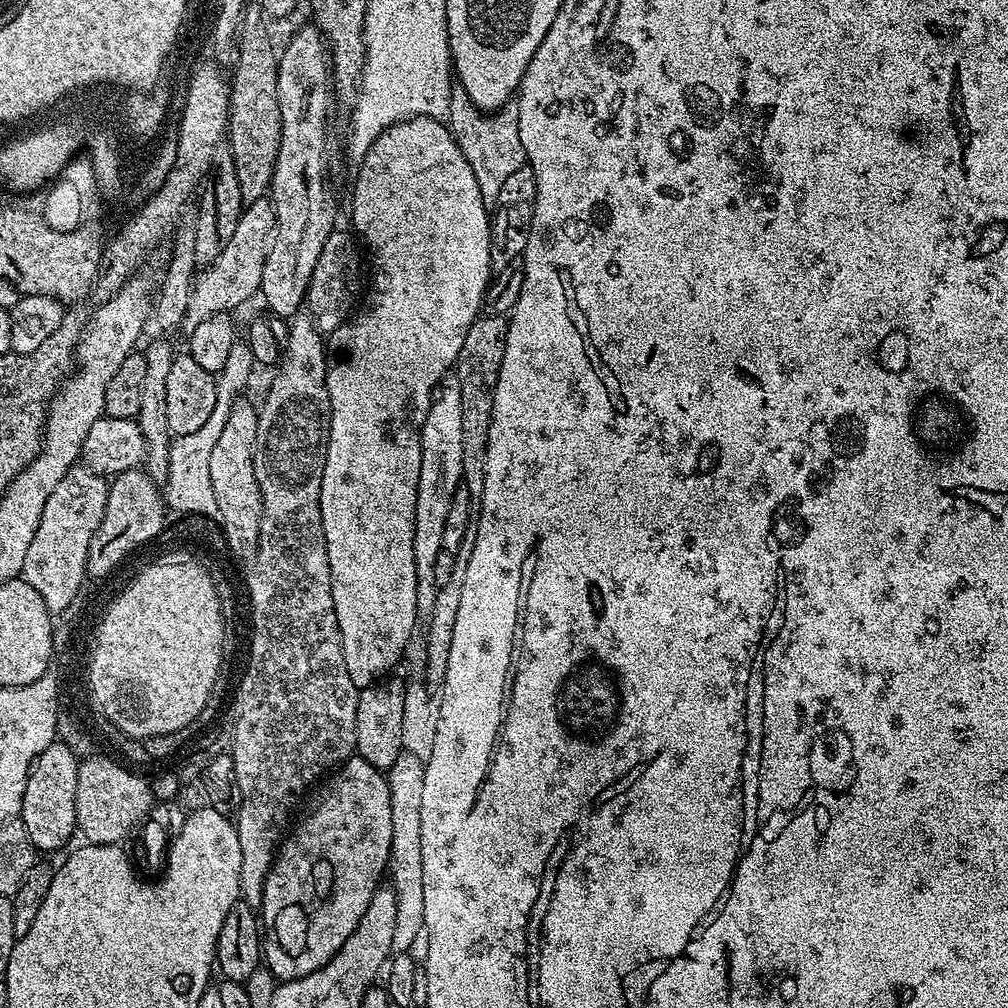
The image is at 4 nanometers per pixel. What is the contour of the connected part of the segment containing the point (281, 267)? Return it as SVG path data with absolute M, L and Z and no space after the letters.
M315 26L300 28L288 40L288 45L282 48L278 56L280 65L278 66L278 106L282 114L282 134L280 135L280 145L276 155L276 165L272 175L272 187L270 189L270 199L276 208L276 237L274 246L270 246L270 254L266 258L266 266L262 266L262 282L260 283L259 295L264 296L264 304L276 318L291 318L305 307L310 278L314 274L314 266L318 266L318 254L322 254L322 246L326 246L326 238L337 227L336 224L336 196L332 193L332 188L328 185L328 111L332 108L334 101L334 85L332 83L332 69L330 67L330 53L328 43L324 40L324 35Z

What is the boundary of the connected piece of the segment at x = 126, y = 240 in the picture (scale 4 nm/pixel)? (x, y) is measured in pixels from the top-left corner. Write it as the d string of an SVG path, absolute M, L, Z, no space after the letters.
M202 71L196 76L195 83L192 84L191 100L188 100L187 115L183 115L180 129L177 134L177 158L174 160L173 168L165 178L164 184L153 193L148 201L140 208L131 213L129 220L113 234L105 243L104 253L100 260L100 274L96 278L94 285L95 295L100 295L101 301L108 300L114 294L122 290L126 281L135 277L143 266L144 259L163 240L164 235L171 233L177 227L176 219L184 212L184 207L188 204L188 195L201 187L200 179L207 177L212 171L213 161L216 159L216 152L225 143L228 130L228 99L230 98L230 84L220 80L216 71Z

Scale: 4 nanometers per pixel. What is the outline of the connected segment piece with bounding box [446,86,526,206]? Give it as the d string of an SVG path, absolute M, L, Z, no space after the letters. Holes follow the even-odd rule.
M456 86L452 89L452 101L448 107L446 123L452 129L452 137L458 142L462 154L466 154L470 170L477 172L478 190L482 190L484 203L495 205L502 185L508 177L510 164L512 168L520 168L526 162L522 138L518 134L518 110L514 106L505 106L491 114L485 114L472 105L463 88ZM508 160L512 162L508 164ZM483 164L489 164L492 169L483 172Z

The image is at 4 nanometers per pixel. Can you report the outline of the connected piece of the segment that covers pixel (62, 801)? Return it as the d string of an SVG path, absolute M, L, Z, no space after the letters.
M54 742L38 754L38 758L30 766L30 774L26 778L26 794L22 794L22 806L18 819L26 826L26 834L30 834L30 842L37 853L56 852L59 848L69 847L68 839L77 831L76 811L74 810L74 790L78 786L78 759L75 753L61 742Z

